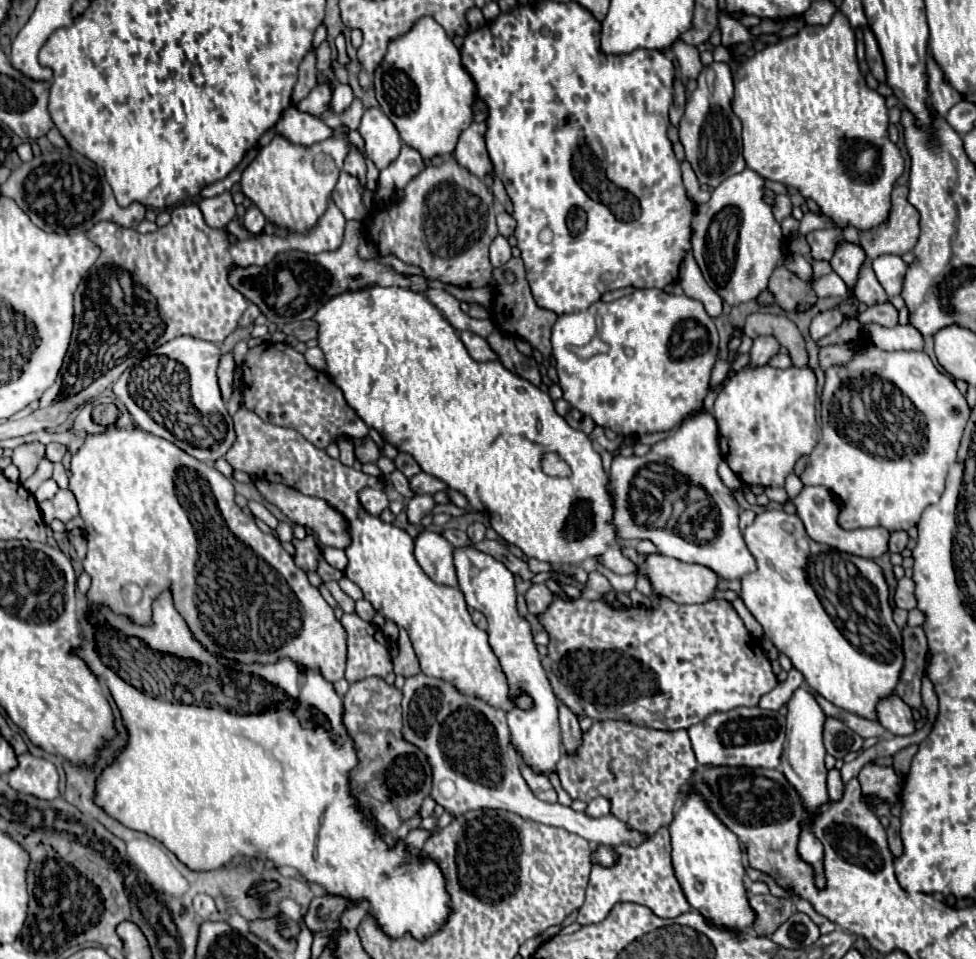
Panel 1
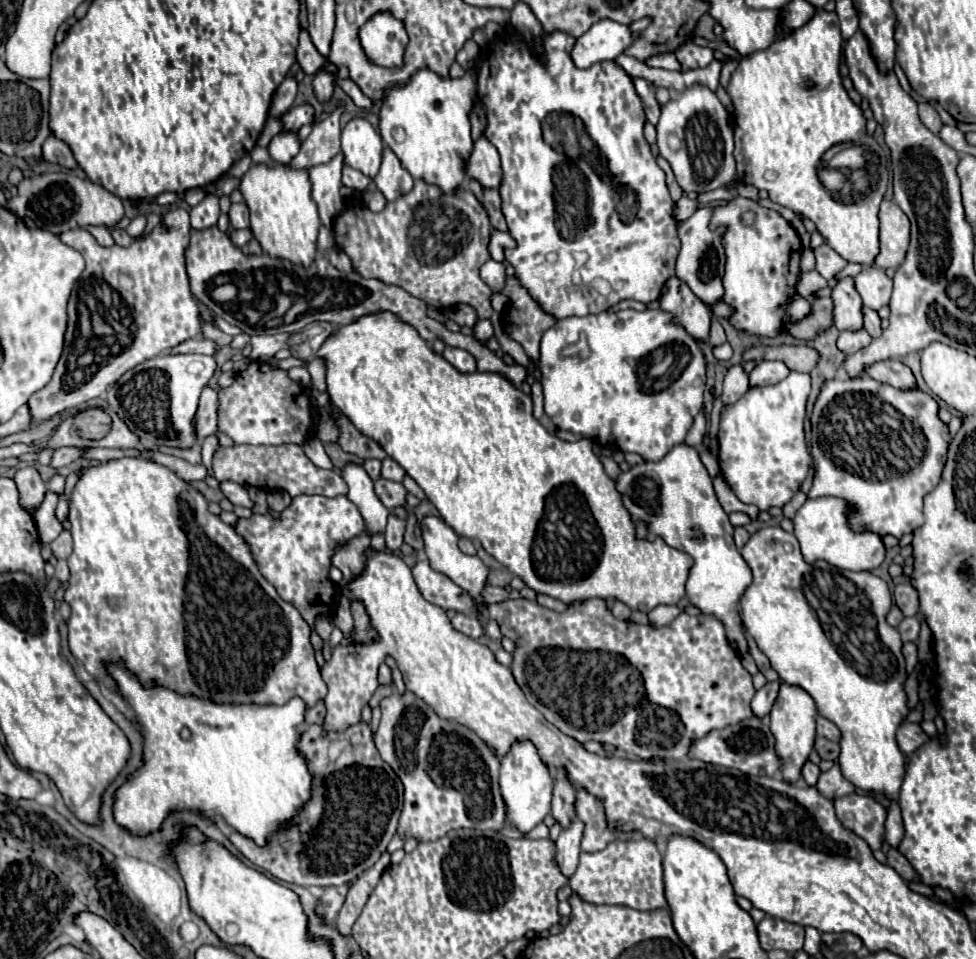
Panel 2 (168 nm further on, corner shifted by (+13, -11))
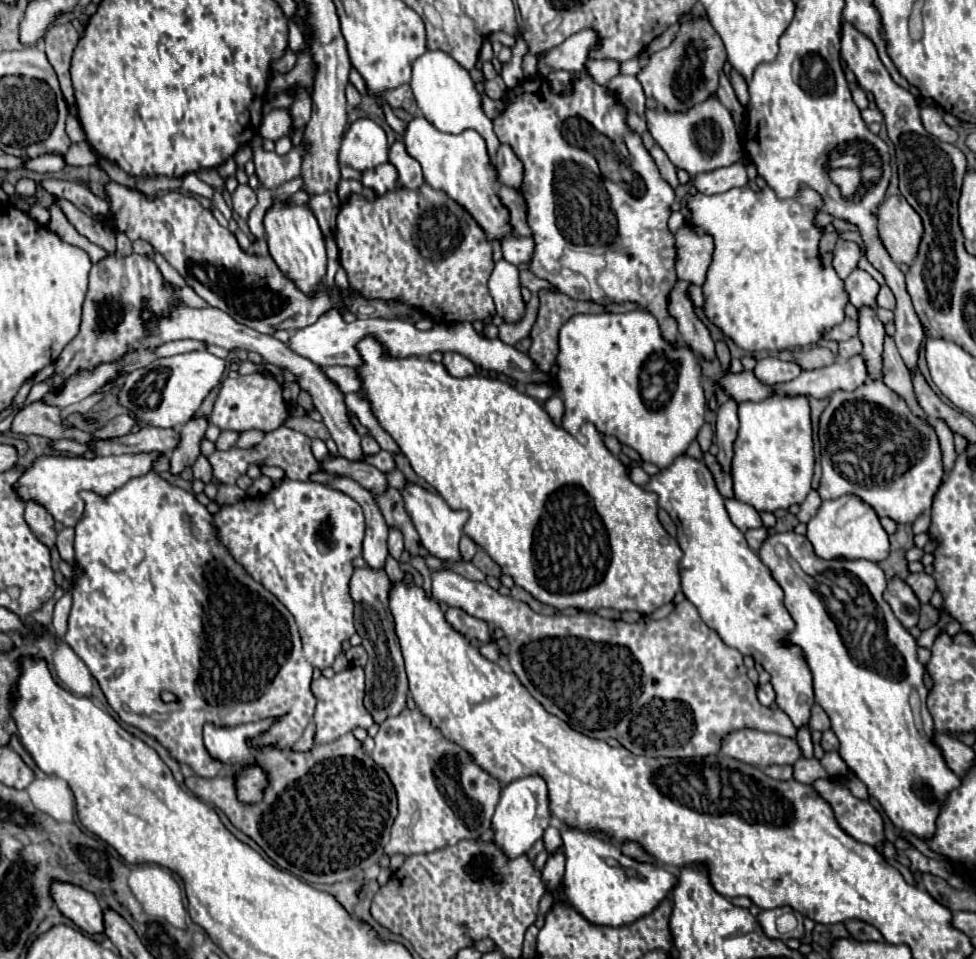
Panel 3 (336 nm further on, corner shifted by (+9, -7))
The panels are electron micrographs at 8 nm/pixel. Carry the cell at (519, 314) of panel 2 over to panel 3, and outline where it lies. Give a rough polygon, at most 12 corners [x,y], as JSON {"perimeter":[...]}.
{"perimeter":[[540,292],[528,356],[548,372],[558,356],[558,330],[576,314],[604,308],[566,294]]}

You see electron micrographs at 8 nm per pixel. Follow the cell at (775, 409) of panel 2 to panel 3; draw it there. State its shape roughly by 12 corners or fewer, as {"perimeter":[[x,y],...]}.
{"perimeter":[[808,400],[742,402],[734,498],[802,504],[814,472]]}

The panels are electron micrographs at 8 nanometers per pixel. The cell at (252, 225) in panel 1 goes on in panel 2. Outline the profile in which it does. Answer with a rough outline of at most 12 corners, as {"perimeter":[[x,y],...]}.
{"perimeter":[[244,202],[232,204],[228,216],[236,230],[250,228]]}

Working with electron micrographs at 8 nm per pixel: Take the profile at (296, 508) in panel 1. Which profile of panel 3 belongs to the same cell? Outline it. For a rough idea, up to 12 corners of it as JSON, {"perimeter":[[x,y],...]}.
{"perimeter":[[354,570],[354,624],[368,652],[376,724],[406,708],[408,678],[384,570]]}

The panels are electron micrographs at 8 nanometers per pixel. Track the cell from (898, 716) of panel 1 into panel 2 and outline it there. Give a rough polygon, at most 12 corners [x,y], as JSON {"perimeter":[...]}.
{"perimeter":[[908,720],[896,730],[898,748],[912,754],[928,740],[918,724]]}

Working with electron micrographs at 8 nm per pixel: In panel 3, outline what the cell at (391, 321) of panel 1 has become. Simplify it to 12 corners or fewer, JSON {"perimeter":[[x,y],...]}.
{"perimeter":[[358,344],[364,396],[552,608],[652,614],[682,550],[592,424]]}

